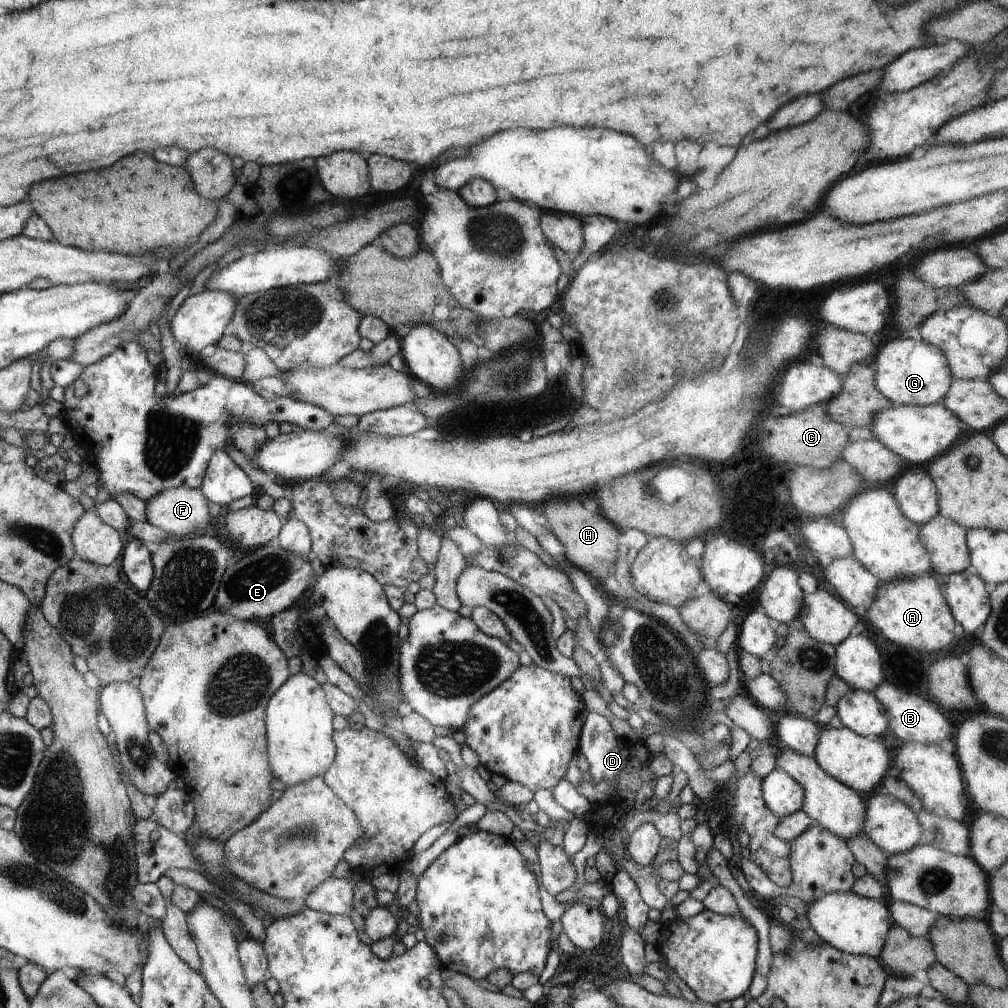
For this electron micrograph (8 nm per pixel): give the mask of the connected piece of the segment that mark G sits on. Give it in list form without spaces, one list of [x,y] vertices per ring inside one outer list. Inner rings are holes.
[[[921,338],[893,339],[878,348],[871,365],[874,367],[874,384],[891,403],[903,405],[931,405],[942,402],[950,388],[949,364],[940,348]]]

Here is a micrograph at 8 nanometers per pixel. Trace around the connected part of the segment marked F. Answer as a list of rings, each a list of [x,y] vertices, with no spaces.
[[[171,488],[147,502],[148,522],[165,530],[170,537],[183,540],[210,522],[208,500],[200,489]]]

